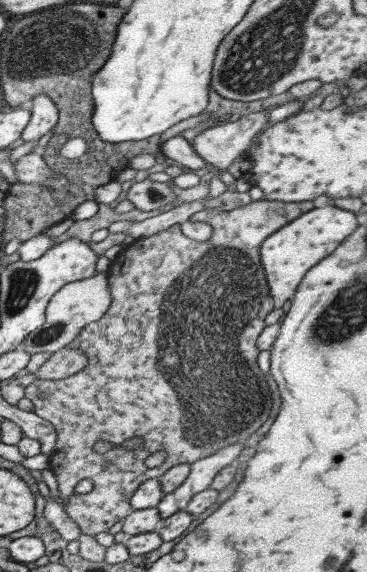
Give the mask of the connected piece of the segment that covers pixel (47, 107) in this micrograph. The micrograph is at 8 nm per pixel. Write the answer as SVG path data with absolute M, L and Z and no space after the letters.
M46 94L35 95L31 101L33 105L31 118L21 137L26 142L39 140L46 133L54 131L59 120L59 109L50 96Z

